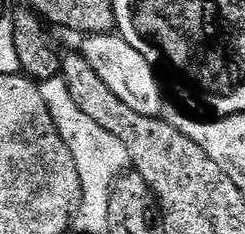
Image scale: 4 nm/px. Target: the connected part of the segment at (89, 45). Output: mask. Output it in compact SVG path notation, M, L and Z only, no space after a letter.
M118 33L91 34L83 41L85 42L80 46L80 52L102 79L102 83L110 88L122 103L138 115L158 117L163 114L162 91L155 75L155 66L144 59L130 43L126 43L124 37Z

